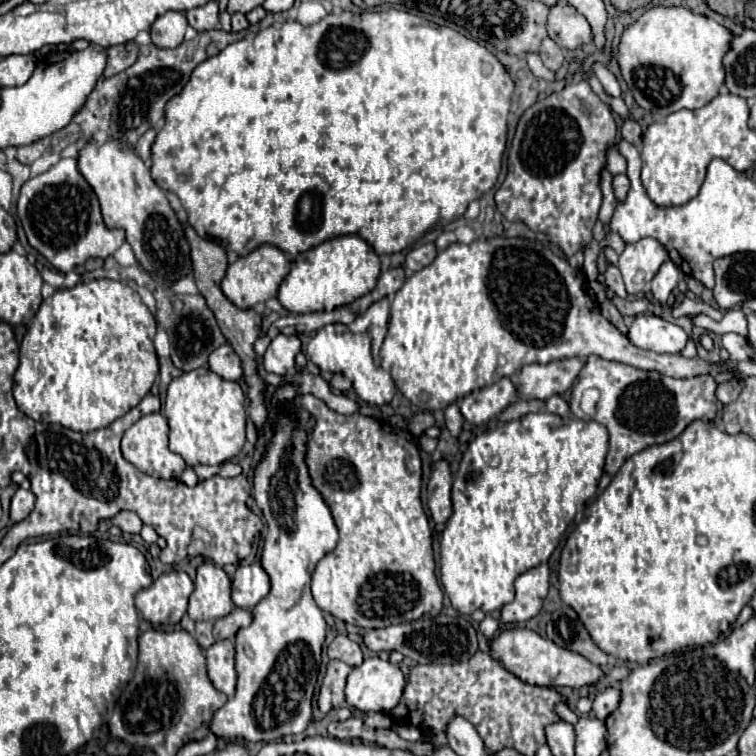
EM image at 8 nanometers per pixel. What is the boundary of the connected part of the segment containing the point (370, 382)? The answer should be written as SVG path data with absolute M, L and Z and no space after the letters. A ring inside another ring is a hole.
M382 297L380 301L372 303L364 313L360 313L350 325L344 325L344 323L324 325L310 339L306 347L306 355L320 369L330 373L342 373L344 377L348 377L358 397L366 401L368 405L388 405L396 393L396 385L392 377L382 367L376 365L378 351L388 331L388 319L390 319L390 299Z

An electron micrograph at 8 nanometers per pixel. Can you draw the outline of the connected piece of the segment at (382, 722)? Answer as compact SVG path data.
M364 713L363 720L368 727L374 729L391 728L393 725L391 716L385 713Z

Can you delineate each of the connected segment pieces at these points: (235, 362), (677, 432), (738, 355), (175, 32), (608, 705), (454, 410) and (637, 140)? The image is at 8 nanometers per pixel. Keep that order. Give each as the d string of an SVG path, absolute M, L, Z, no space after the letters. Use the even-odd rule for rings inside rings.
M224 343L210 353L208 367L228 381L240 381L242 377L242 361L230 343Z
M588 357L574 387L570 399L570 413L584 421L598 421L610 433L610 449L606 455L604 471L614 475L624 461L628 461L634 453L644 451L652 445L668 443L682 435L682 431L696 419L714 421L718 415L718 399L716 399L716 381L710 373L676 379L662 375L658 371L644 371L624 363L606 361L600 357ZM596 387L600 391L600 401L596 405L596 415L588 417L580 409L580 397L586 389Z
M726 333L724 347L728 349L732 361L748 361L750 359L750 345L746 345L746 339L742 335Z
M166 11L152 23L152 29L150 29L152 43L156 47L166 47L166 49L178 47L184 41L186 27L188 27L188 21L182 13Z
M606 687L604 691L600 691L594 699L594 705L592 705L592 713L598 717L598 719L606 719L616 707L620 705L620 689L618 687Z
M452 403L452 405L446 407L446 411L444 411L444 421L446 421L448 431L450 431L454 437L458 437L458 433L462 431L464 417L462 417L462 413L460 413L460 409L458 409L456 403Z
M626 119L622 129L620 129L620 133L622 133L622 139L632 143L636 149L642 147L642 129L634 119Z

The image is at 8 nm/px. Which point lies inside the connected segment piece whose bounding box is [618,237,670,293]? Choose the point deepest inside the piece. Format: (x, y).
(646, 256)

